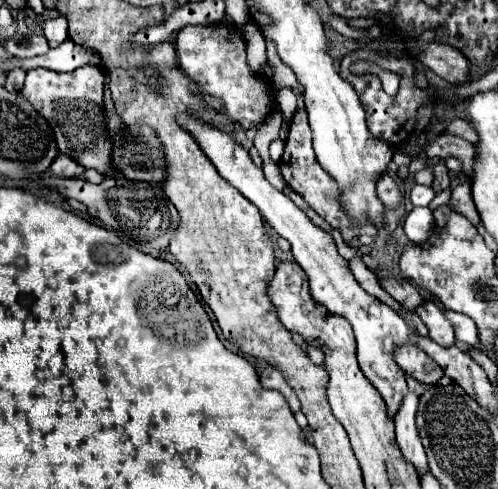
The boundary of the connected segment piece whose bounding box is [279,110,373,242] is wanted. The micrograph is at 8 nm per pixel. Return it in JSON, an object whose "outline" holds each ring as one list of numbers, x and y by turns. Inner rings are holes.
{"outline":[[297,110,293,120,291,120,291,126,289,126,289,136,287,136,287,142,285,142,285,152,281,156,281,174,285,178,285,182,297,192,301,194,309,206,325,220,329,222,331,226,335,226,345,242,359,236,359,234,369,234,373,236,373,232,369,232,369,228,353,228,353,224,349,224,349,218,345,216,343,208,341,208,341,202,339,202,339,196,337,196,337,184,333,184,333,178,323,172,323,168,317,164,315,160,315,152,311,148,311,132,309,132,309,124,307,124,307,112,305,110]]}

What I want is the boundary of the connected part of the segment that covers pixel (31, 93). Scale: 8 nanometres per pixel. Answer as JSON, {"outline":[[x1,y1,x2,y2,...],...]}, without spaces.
{"outline":[[81,66,73,72,55,72,47,68,27,70,21,96,49,122,53,128,59,154,69,156,83,168,93,168,103,176,115,176,113,168,113,144,107,134,105,124,105,104,103,104,105,76,97,66]]}

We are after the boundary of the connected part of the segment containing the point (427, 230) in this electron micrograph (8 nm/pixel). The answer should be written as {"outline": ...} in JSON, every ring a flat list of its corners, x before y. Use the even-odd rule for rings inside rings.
{"outline":[[413,208,405,218,405,234,411,242,425,242,435,228,435,218,429,208]]}

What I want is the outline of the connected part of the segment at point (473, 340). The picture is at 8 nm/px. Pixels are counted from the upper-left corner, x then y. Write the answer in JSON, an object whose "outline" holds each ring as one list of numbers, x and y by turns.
{"outline":[[445,312,447,320,451,320,455,328,455,336,463,348,481,348,479,346,479,330,469,316,461,316,455,312]]}

